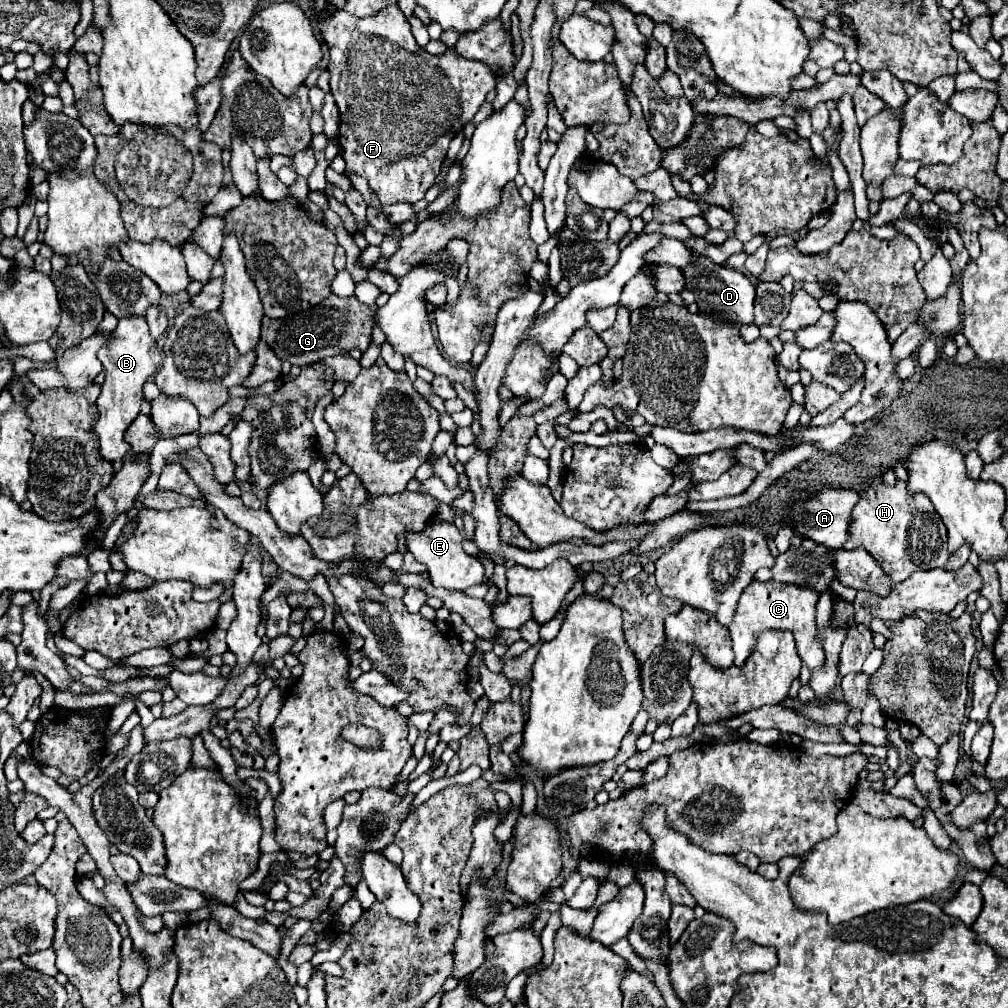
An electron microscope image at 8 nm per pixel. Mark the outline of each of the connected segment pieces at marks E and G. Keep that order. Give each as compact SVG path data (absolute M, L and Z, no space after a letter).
M430 520L426 524L424 532L406 534L408 550L414 554L414 558L418 562L428 566L428 574L432 578L432 584L440 586L440 588L448 588L448 590L466 590L466 588L470 588L474 584L484 582L482 562L464 552L462 540L464 540L464 534L454 524L440 522L440 520Z
M330 296L324 302L316 304L314 308L308 308L304 312L286 316L282 320L264 318L262 322L262 340L272 346L272 350L290 364L306 366L312 362L320 362L328 356L348 354L352 348L366 350L372 342L372 316L378 310L378 306L362 304L358 298L338 298Z

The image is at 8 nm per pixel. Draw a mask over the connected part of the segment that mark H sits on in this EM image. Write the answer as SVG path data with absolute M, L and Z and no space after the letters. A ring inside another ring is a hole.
M898 480L894 486L878 484L860 494L860 502L852 512L850 540L844 544L844 548L866 548L876 556L886 574L895 583L899 583L918 569L944 568L950 558L946 540L944 522L940 522L940 516L936 514L932 502L924 494L908 492L906 482ZM912 548L928 548L928 563L913 562L910 554L920 552Z

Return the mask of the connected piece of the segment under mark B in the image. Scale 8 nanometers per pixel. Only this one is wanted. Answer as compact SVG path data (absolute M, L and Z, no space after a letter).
M130 316L120 318L116 330L112 332L112 338L104 348L98 350L98 358L104 364L106 380L102 384L102 392L96 400L98 406L98 420L94 424L98 442L100 442L100 454L108 462L118 462L126 456L130 450L128 442L124 440L124 434L128 426L136 420L140 414L140 404L144 400L144 384L150 376L156 374L162 362L162 354L158 350L156 340L150 336L148 324L144 316Z

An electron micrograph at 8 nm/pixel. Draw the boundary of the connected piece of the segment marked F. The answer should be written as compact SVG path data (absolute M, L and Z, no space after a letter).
M390 4L370 18L356 18L344 10L336 10L324 18L324 12L320 12L318 26L330 48L330 90L340 110L340 146L346 160L344 172L366 176L370 188L384 206L422 200L426 190L434 184L436 174L440 174L448 142L474 118L488 90L496 86L492 70L488 70L484 62L460 58L460 54L454 54L454 48L448 48L440 56L420 48L398 4Z

